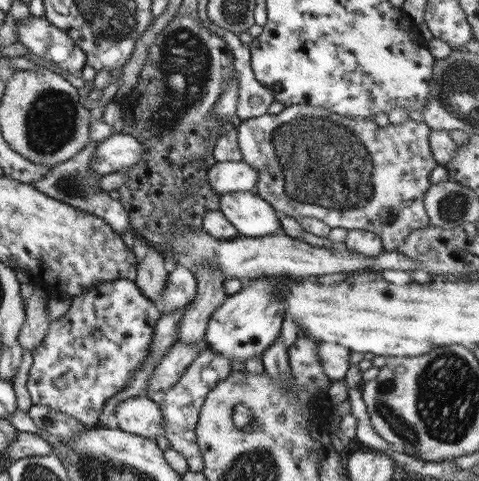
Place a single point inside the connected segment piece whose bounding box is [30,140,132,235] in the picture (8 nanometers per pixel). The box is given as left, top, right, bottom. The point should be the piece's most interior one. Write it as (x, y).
(70, 182)

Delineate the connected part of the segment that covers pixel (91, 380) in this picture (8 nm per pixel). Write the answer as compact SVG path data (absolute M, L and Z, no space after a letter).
M121 278L81 289L79 295L70 297L66 313L50 321L42 342L31 352L32 364L28 370L26 388L33 405L47 406L55 412L67 414L87 428L95 426L105 401L122 391L131 373L142 363L146 354L150 353L150 338L160 313L131 280Z

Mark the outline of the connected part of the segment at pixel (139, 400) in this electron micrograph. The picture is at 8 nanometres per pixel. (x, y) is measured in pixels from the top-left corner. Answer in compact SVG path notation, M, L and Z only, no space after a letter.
M147 396L131 397L115 407L113 424L123 432L154 441L163 435L161 414L153 401Z

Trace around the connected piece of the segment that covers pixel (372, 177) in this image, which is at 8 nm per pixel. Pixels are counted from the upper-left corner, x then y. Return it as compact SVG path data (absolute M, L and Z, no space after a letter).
M293 104L287 107L284 106L277 114L265 113L261 116L241 121L236 131L241 161L256 170L254 192L261 200L271 204L275 212L281 212L281 214L295 220L301 217L315 218L324 222L329 228L357 229L372 232L381 239L383 252L396 250L404 241L404 238L413 230L428 227L428 217L422 206L422 198L430 185L428 181L429 172L435 168L437 163L433 159L431 151L429 151L427 136L429 136L430 128L423 121L416 122L408 118L400 125L388 124L385 127L379 127L371 120L339 116L322 108Z

